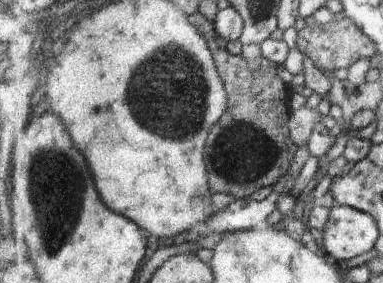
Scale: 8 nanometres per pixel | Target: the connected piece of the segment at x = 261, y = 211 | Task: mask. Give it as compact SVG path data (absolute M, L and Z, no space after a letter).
M273 192L261 202L251 198L236 199L226 209L210 215L202 233L231 233L244 230L264 230L268 217L278 209L280 193Z

